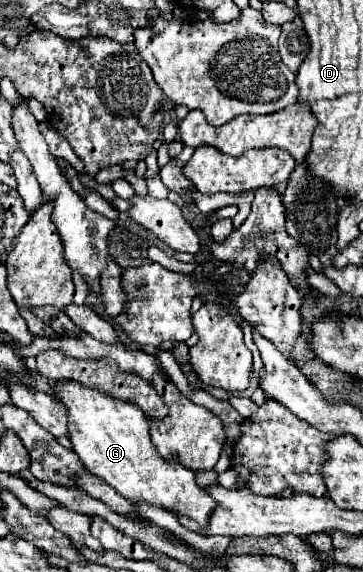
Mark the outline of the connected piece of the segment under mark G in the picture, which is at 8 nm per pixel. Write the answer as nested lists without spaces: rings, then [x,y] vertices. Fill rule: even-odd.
[[[56,382],[52,394],[60,402],[66,402],[66,408],[70,410],[70,440],[90,474],[102,478],[132,506],[152,504],[196,520],[200,528],[208,526],[216,508],[214,498],[196,484],[192,470],[186,470],[176,462],[162,462],[152,446],[148,420],[138,406],[114,400],[98,390],[78,386],[76,382]]]

